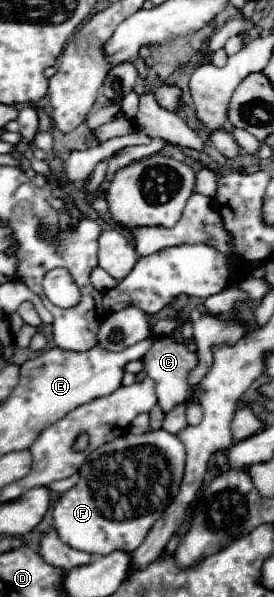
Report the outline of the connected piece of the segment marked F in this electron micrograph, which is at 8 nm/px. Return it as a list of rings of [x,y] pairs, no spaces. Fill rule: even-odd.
[[[166,429],[140,435],[126,433],[94,449],[80,467],[80,481],[60,495],[52,509],[58,537],[72,549],[108,555],[116,549],[138,549],[154,521],[178,495],[186,463],[186,449]]]

